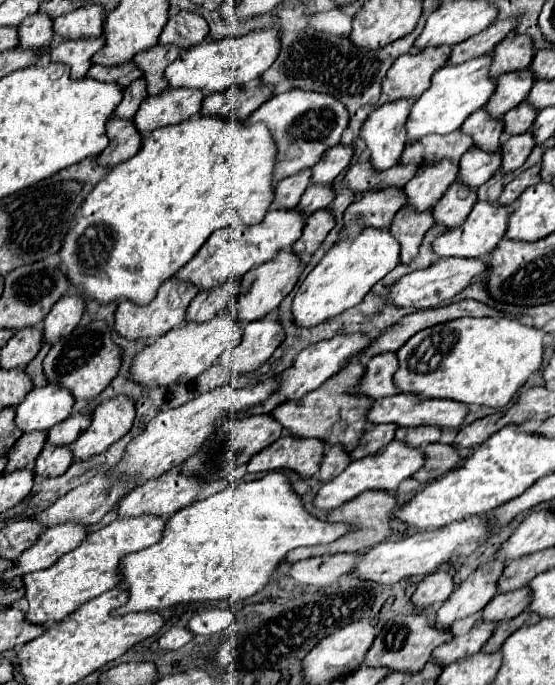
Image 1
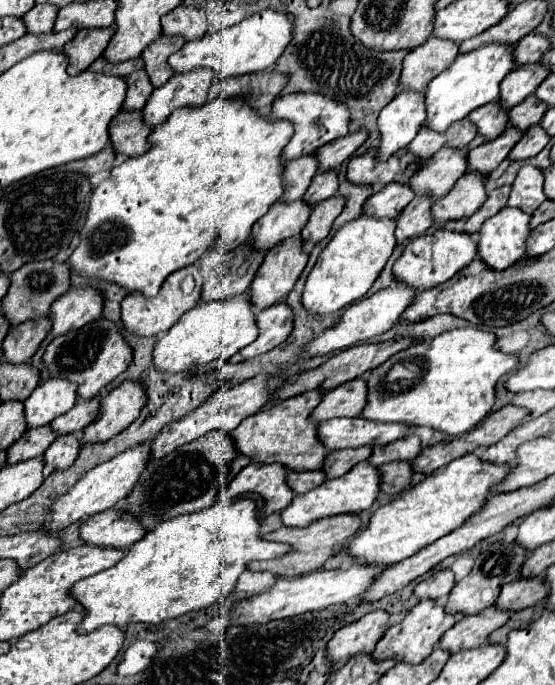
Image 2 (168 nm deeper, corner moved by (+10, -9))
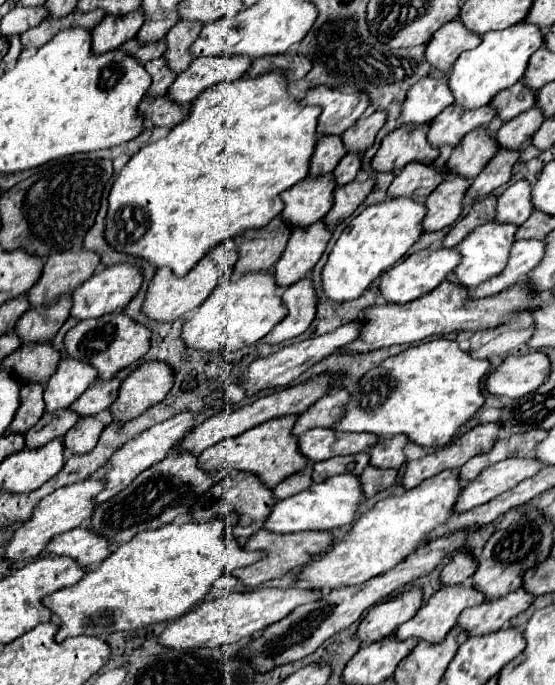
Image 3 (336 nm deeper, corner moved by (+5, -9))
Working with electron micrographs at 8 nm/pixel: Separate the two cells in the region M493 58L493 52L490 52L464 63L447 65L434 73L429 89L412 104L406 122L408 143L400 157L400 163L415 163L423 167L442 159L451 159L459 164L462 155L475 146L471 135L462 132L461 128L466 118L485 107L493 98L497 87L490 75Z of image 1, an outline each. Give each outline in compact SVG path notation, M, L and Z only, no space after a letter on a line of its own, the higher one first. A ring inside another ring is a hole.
M493 52L460 64L450 64L434 73L429 89L412 104L406 122L408 143L430 134L447 135L461 129L466 118L493 98L497 83L490 75Z
M461 129L447 135L425 135L417 141L407 143L400 157L400 163L415 163L423 167L442 159L451 159L459 164L459 159L472 146L475 146L475 143L471 135L462 132Z

